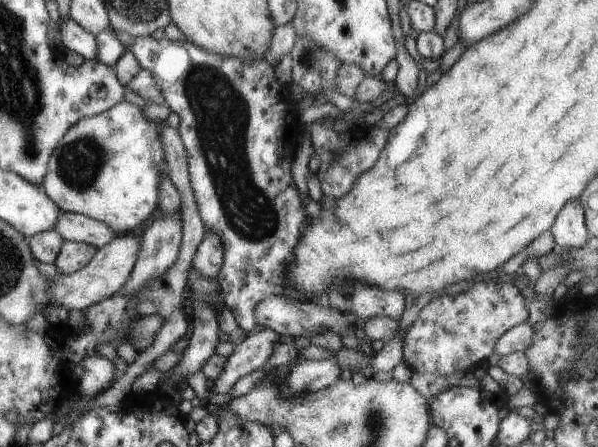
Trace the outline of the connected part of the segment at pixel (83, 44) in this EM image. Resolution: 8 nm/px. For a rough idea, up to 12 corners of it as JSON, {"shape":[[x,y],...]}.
{"shape":[[72,18],[57,24],[62,49],[96,60],[96,36]]}

